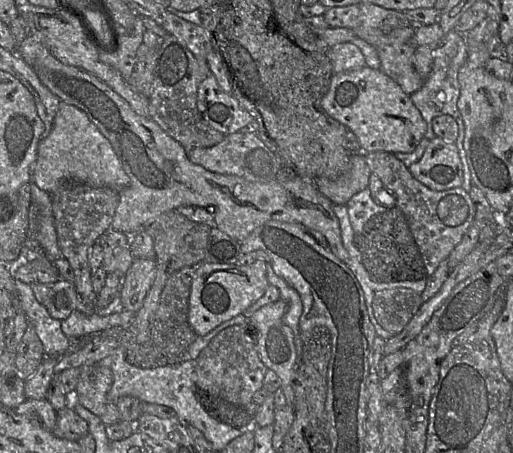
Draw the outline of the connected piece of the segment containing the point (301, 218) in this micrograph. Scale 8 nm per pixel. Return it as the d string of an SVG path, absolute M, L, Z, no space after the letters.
M27 36L17 46L16 53L34 70L44 86L60 101L83 111L110 142L123 170L129 177L128 186L119 192L120 199L113 217L112 229L133 235L165 212L175 211L181 206L197 206L211 211L215 227L238 242L245 240L256 228L270 220L302 224L321 233L331 251L347 265L349 254L343 245L340 223L333 211L334 203L320 193L313 180L296 176L287 181L275 179L259 183L247 181L234 175L208 171L202 166L192 163L180 143L165 133L150 117L138 115L129 103L107 84L89 72L62 63L32 36Z

